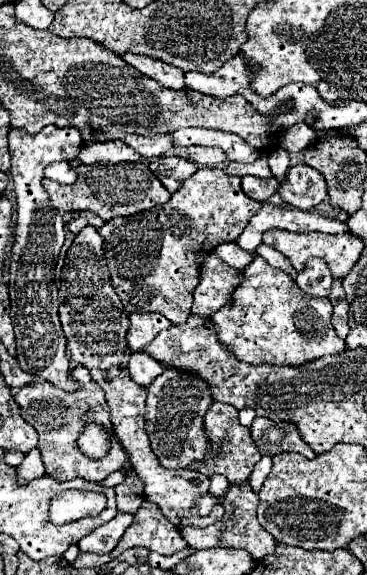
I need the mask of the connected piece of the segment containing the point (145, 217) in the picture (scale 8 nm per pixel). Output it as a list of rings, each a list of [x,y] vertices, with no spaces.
[[[198,169],[184,185],[170,197],[168,203],[152,207],[132,217],[116,217],[106,221],[98,233],[104,237],[106,261],[112,273],[112,285],[128,313],[158,311],[172,323],[186,323],[192,305],[192,291],[200,283],[200,269],[206,249],[212,253],[220,243],[234,243],[250,217],[260,209],[260,203],[248,199],[240,187],[240,177],[232,177],[222,169]]]

